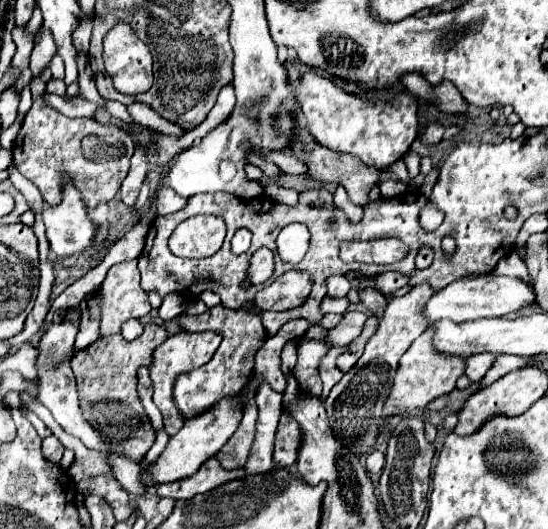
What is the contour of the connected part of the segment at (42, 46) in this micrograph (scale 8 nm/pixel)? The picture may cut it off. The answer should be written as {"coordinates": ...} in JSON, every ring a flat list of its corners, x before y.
{"coordinates":[[43,29,43,33,39,37,39,43,35,43,33,53,31,53,31,61,29,61,29,69,31,69,33,77,41,75,41,71,45,69,45,65,49,65,53,55,55,55,53,37,47,33,47,29]]}

